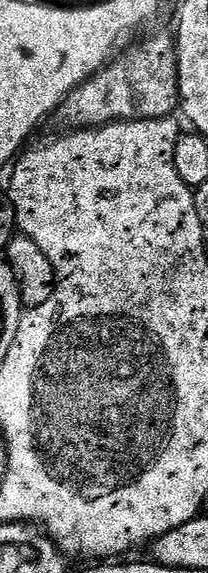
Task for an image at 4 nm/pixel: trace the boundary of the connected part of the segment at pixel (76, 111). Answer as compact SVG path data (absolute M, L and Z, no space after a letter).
M155 32L148 40L142 40L132 43L96 76L78 84L64 98L57 113L58 119L63 119L64 129L100 128L119 120L160 120L180 107L176 37L172 33L170 36L167 32Z

